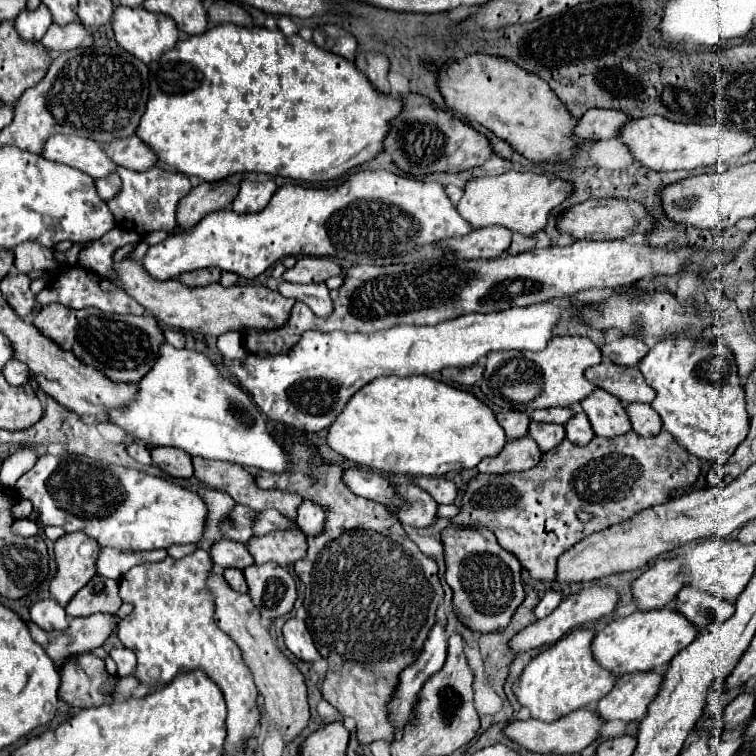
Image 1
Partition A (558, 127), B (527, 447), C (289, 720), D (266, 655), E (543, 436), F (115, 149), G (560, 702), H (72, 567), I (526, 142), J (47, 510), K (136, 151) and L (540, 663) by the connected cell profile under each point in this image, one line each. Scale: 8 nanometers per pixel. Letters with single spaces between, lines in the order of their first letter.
A I
B
C D
E
F K
G L
H
J

